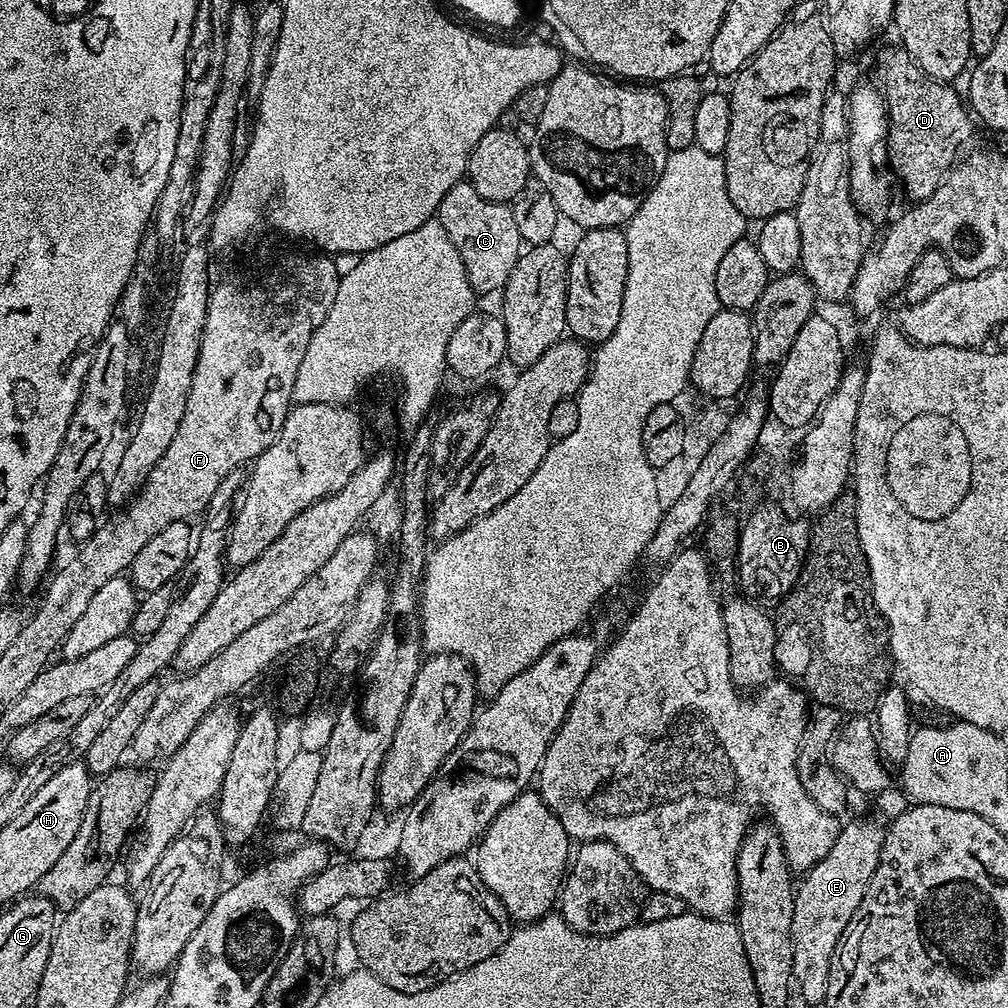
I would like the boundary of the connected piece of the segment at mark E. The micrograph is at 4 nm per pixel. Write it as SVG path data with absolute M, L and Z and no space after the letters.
M846 822L826 857L805 873L802 884L795 889L794 918L791 920L792 974L798 992L810 1004L821 1005L828 992L832 962L877 869L884 834L882 826L870 822Z

